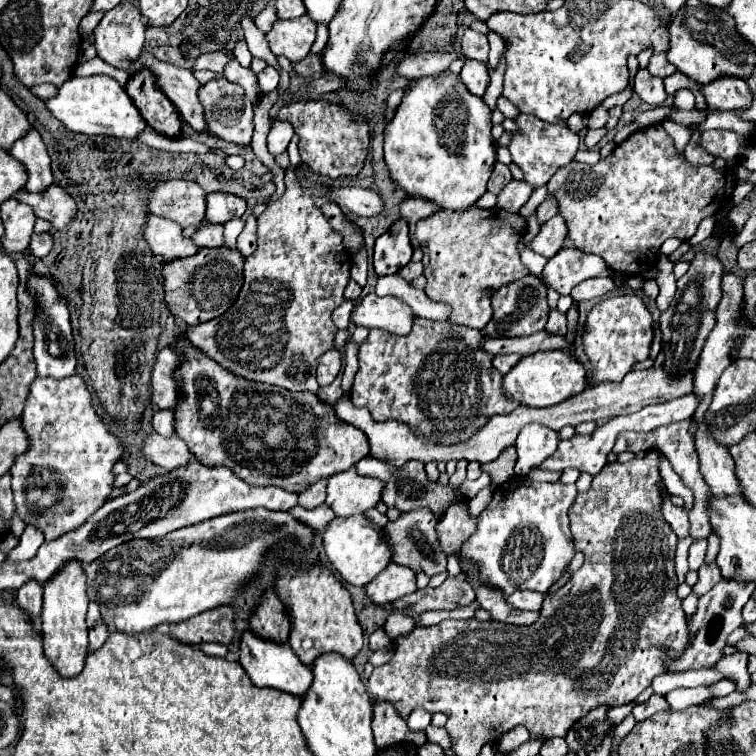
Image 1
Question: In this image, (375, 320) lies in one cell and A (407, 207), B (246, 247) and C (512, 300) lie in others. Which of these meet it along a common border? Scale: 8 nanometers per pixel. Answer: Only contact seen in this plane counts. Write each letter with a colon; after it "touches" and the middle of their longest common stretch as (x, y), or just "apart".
A: apart
B: apart
C: apart

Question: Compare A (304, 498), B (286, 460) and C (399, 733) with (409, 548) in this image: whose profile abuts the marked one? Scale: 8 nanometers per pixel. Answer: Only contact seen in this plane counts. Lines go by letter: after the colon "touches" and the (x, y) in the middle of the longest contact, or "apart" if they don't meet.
A: apart
B: apart
C: apart

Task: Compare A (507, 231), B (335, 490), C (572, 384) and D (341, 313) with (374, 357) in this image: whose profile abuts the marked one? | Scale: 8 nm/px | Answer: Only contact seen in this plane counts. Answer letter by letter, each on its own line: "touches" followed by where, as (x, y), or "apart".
A: touches (464, 325)
B: apart
C: touches (505, 394)
D: apart

